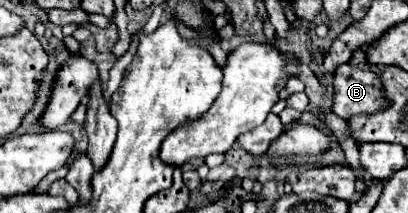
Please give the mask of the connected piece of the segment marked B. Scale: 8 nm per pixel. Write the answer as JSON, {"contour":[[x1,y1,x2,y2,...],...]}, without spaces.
{"contour":[[340,65,334,71,334,105,332,111,350,119,356,113,374,113,384,107,386,97,380,91,380,81,374,71,352,69,350,65]]}

